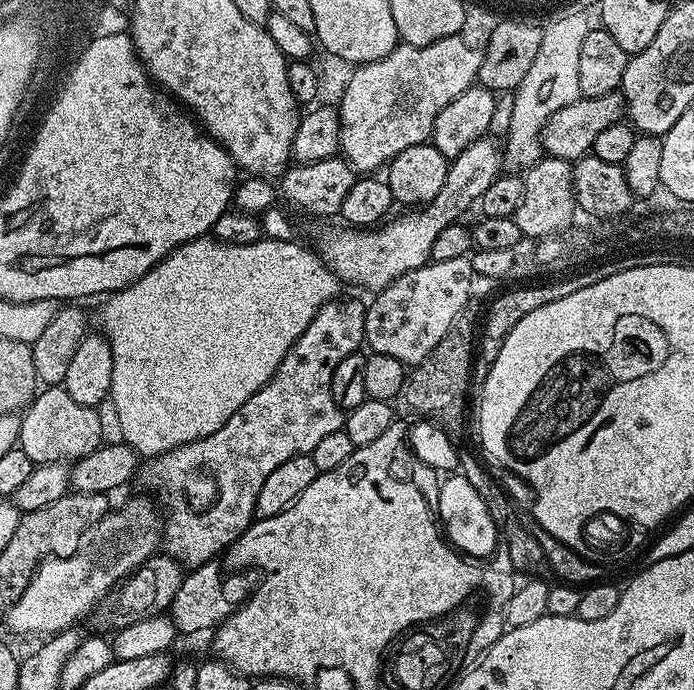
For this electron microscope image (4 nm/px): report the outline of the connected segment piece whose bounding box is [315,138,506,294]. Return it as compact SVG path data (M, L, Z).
M492 138L475 140L449 163L446 186L438 190L438 198L434 198L419 210L409 211L412 212L409 216L400 216L397 220L389 219L379 226L328 228L316 240L318 255L336 275L337 281L344 283L345 280L348 284L369 288L369 293L378 293L402 274L429 263L431 247L437 241L438 234L448 224L457 223L460 215L471 204L473 207L479 202L490 182L494 182L496 177L501 175L503 168L500 167L505 167L505 164L499 143L495 144Z

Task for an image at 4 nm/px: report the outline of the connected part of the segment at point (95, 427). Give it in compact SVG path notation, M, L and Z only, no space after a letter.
M63 386L45 387L25 408L28 409L20 416L18 446L32 459L33 465L75 462L102 443L100 435L104 428L100 425L99 411L74 402Z

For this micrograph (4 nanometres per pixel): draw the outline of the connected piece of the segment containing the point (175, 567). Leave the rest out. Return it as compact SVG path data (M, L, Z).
M167 554L151 556L138 570L134 570L121 584L116 585L90 613L90 621L97 633L112 634L117 628L134 626L134 622L142 622L142 618L159 616L167 613L174 602L174 594L178 594L178 586L182 586L185 569L180 561Z

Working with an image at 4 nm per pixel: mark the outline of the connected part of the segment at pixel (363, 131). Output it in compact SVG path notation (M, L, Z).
M463 35L451 36L450 38L442 38L438 42L430 42L430 46L410 46L409 44L400 42L394 50L390 50L390 54L386 54L386 58L378 58L378 62L370 62L362 64L351 69L352 77L344 84L344 93L340 96L340 104L338 103L338 111L340 113L340 150L339 155L348 161L349 168L357 174L372 174L377 170L383 169L391 164L392 159L398 154L402 154L402 150L406 150L409 146L418 146L431 141L432 131L434 130L434 118L438 118L438 114L442 114L442 110L446 106L450 106L450 102L454 102L454 98L458 98L458 94L462 94L462 90L473 87L477 83L476 75L482 66L483 51L479 47L476 48L472 44L464 41Z

